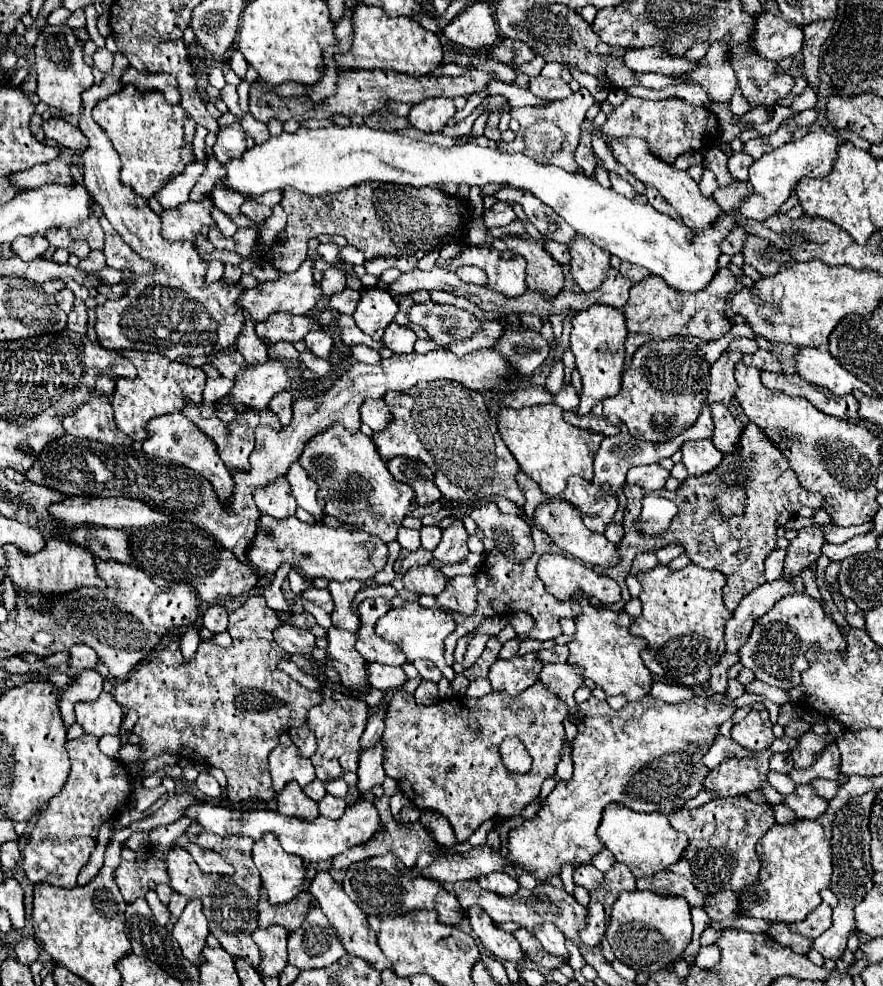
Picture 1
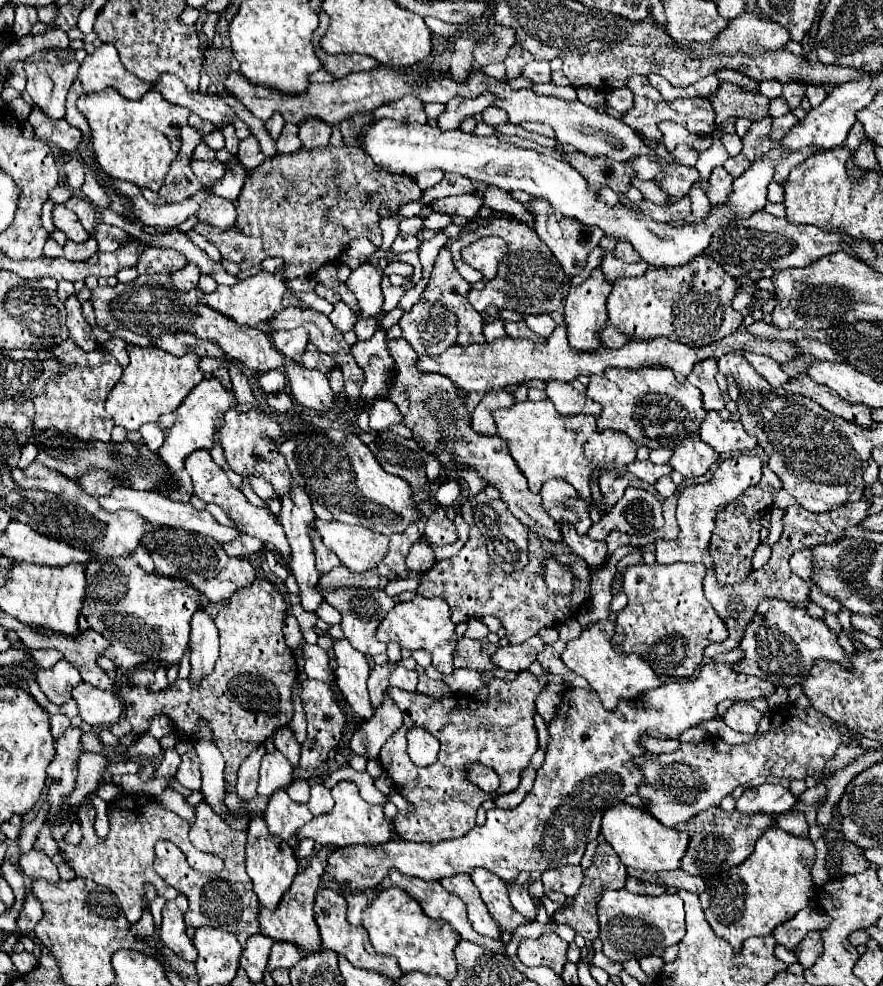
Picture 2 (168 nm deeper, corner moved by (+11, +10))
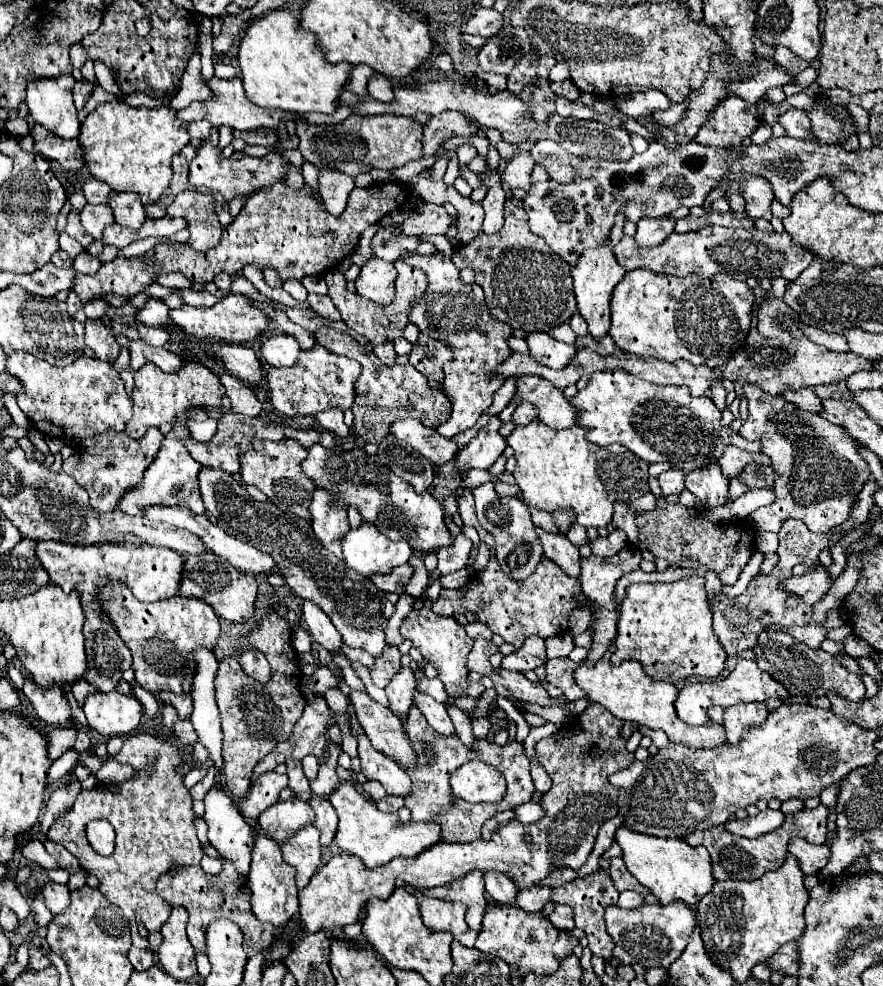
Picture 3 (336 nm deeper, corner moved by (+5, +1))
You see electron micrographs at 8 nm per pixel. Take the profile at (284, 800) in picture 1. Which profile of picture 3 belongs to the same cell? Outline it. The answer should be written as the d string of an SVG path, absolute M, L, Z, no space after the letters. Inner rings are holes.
M306 826L302 834L296 834L290 842L286 842L286 846L282 846L282 856L286 864L296 868L296 888L306 888L320 866L322 846L318 840L318 830L314 826Z

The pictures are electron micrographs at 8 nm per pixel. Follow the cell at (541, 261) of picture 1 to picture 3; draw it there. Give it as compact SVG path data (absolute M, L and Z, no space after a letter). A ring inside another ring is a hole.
M514 196L506 198L504 218L506 218L504 226L498 234L492 234L492 236L478 234L472 242L468 242L466 246L460 246L452 254L452 262L454 262L454 266L460 266L460 268L464 264L464 268L470 268L474 272L476 282L484 288L486 304L494 318L510 324L516 330L548 332L552 326L568 322L572 318L572 314L576 312L570 266L554 250L550 250L550 246L546 246L546 242L542 242L536 234L530 232L526 210L524 210L524 204L520 198L514 198Z

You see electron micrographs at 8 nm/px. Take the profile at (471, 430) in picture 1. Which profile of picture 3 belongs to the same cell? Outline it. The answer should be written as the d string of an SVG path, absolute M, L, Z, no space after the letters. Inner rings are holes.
M538 528L538 536L544 546L544 554L548 560L558 564L570 578L580 578L580 554L578 548L562 534L548 534Z

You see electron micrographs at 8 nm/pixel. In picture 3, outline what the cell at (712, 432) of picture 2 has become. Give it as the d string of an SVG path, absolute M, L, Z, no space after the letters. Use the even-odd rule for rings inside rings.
M736 446L726 448L726 450L724 450L724 456L720 458L720 468L722 468L722 472L724 472L724 476L726 476L728 480L738 478L748 464L768 466L768 464L770 464L770 458L766 458L766 454L762 454L762 452L750 454L750 452L744 452L744 450L736 448Z

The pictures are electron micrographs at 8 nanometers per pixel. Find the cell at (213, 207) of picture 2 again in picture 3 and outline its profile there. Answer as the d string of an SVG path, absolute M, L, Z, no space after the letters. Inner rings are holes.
M196 190L178 194L168 208L168 216L182 216L188 222L190 238L186 240L186 246L190 246L194 252L206 252L218 246L224 228L220 226L216 212L212 210L210 194Z

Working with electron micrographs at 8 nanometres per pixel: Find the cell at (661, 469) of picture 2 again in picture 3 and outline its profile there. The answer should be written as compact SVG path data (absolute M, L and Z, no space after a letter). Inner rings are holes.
M668 470L660 476L660 486L662 486L662 494L680 494L686 486L684 486L684 472L682 470Z

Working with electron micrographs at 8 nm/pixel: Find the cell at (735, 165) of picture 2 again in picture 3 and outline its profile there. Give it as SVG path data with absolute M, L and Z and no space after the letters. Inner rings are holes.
M736 174L736 178L740 180L740 188L746 198L746 214L750 218L770 220L770 204L774 200L774 190L770 182L766 182L764 178L754 178L752 174Z

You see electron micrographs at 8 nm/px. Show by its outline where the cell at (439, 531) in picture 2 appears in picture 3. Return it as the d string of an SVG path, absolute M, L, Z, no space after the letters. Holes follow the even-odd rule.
M464 534L454 536L454 546L450 546L448 550L438 550L436 552L436 556L438 556L438 572L440 574L450 574L450 572L466 568L470 548L472 548L472 542Z

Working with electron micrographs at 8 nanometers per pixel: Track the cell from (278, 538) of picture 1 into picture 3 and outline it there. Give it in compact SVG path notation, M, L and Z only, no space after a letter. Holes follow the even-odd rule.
M362 522L356 530L350 530L342 548L350 570L366 576L390 574L412 556L412 548L406 540L390 540L372 522Z

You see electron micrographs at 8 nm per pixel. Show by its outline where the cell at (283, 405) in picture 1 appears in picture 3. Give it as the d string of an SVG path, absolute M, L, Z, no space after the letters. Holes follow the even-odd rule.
M316 344L310 350L302 350L298 362L294 366L274 370L270 368L266 374L268 396L272 408L282 416L296 414L316 414L330 408L348 410L354 402L354 382L358 380L360 364L338 354L330 354L324 346Z

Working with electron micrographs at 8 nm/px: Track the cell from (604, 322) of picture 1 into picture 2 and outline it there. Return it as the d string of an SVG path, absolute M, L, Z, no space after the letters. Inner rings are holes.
M594 269L590 279L586 279L578 287L570 287L568 297L564 299L564 321L566 321L566 331L568 331L568 343L572 349L582 351L582 353L592 353L602 347L600 333L608 325L608 315L606 315L606 297L610 295L612 285L604 281L604 275Z

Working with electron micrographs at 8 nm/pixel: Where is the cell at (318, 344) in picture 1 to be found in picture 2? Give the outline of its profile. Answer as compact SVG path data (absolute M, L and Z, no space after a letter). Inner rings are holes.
M296 327L292 331L274 331L272 343L282 355L290 359L300 359L308 345L308 331L304 327Z

